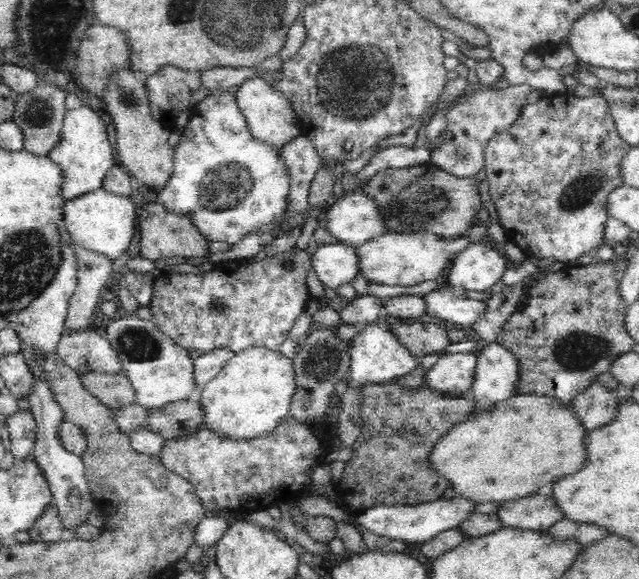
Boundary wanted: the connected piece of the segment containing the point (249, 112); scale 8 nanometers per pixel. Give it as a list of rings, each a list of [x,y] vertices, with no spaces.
[[[255,77],[246,79],[235,89],[237,101],[241,104],[241,109],[245,111],[253,133],[258,138],[262,138],[266,142],[272,142],[274,146],[279,148],[291,143],[297,136],[304,135],[303,121],[297,113],[293,101],[285,95],[285,91],[281,91],[276,83],[271,84],[263,77]]]

